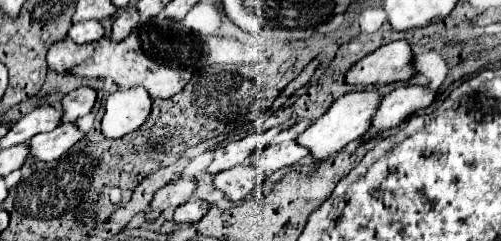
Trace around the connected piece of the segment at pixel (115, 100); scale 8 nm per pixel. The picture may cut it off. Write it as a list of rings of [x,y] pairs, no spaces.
[[[137,86],[113,92],[105,102],[101,132],[105,138],[121,138],[137,130],[151,112],[151,98],[147,90]]]

